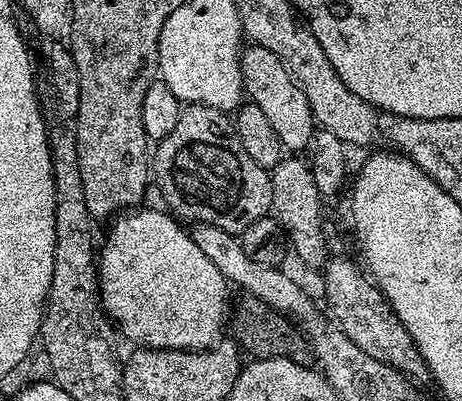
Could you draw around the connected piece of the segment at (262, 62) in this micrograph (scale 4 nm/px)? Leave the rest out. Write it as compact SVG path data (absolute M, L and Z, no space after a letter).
M247 45L242 48L239 57L239 71L243 74L246 98L255 103L261 113L265 113L269 125L273 125L273 133L277 133L284 148L291 153L299 153L302 147L310 148L317 124L305 93L289 73L289 69L285 69L281 57L277 57L277 53L269 53L269 49L264 47Z

